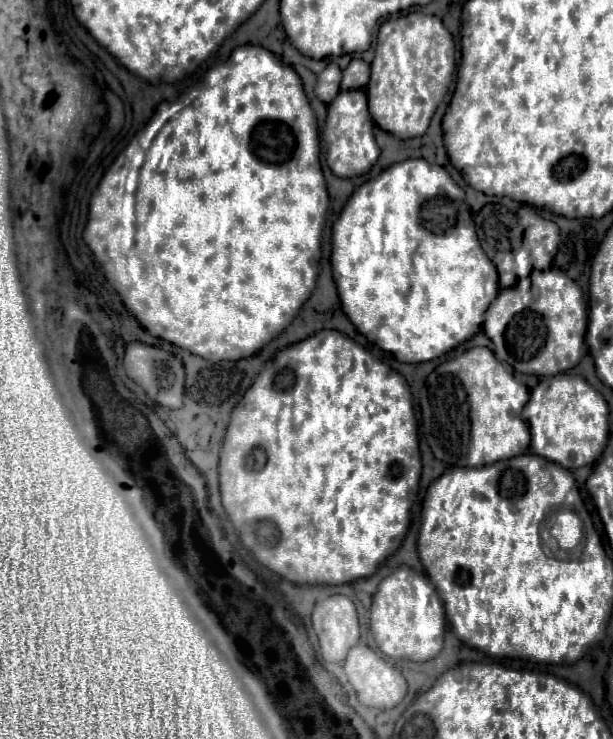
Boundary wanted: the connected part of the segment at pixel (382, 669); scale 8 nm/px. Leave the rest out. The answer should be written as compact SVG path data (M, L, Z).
M357 644L351 648L351 652L345 658L345 674L353 690L357 692L357 698L361 704L371 706L371 708L395 708L407 692L407 682L403 674L393 668L387 660L383 660L377 652L373 652L367 644Z

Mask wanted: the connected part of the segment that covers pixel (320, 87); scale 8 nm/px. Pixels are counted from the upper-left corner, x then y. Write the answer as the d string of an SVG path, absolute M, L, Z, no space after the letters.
M329 64L319 76L317 76L317 86L315 86L315 96L329 104L337 94L339 94L339 84L341 84L341 68L337 64Z

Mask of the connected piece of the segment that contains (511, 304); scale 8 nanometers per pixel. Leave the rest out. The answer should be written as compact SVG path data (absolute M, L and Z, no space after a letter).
M558 268L534 271L531 290L521 298L519 290L503 288L491 302L483 322L485 334L495 346L495 356L521 374L555 376L577 366L584 352L587 306L581 288Z

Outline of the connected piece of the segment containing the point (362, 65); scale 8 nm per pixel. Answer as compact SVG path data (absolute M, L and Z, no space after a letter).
M353 58L351 64L343 70L341 90L345 92L345 90L353 90L353 88L365 88L367 80L369 80L369 64L359 58Z

